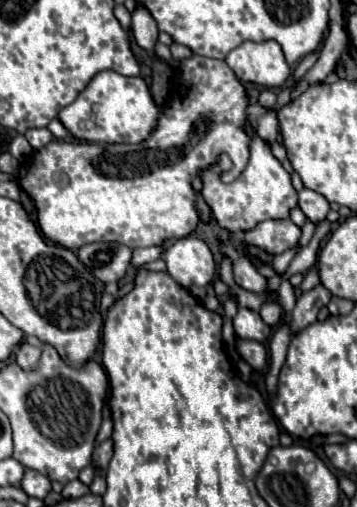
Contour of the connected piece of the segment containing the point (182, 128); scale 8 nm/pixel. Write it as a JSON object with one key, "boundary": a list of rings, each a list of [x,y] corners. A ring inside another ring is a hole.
{"boundary":[[[193,55],[191,59],[185,59],[185,61],[179,61],[179,79],[177,79],[177,85],[171,93],[171,103],[167,105],[167,109],[161,113],[159,117],[159,123],[157,123],[157,129],[153,131],[153,135],[147,139],[147,149],[145,149],[145,143],[137,143],[137,145],[127,145],[127,143],[121,143],[121,145],[107,145],[107,143],[67,143],[67,141],[59,141],[59,139],[53,139],[47,147],[39,149],[39,151],[33,151],[31,157],[29,157],[29,171],[25,175],[25,179],[19,183],[35,201],[37,205],[37,213],[39,213],[39,229],[43,231],[45,237],[53,239],[57,245],[61,247],[67,247],[67,249],[79,249],[81,245],[87,245],[87,243],[93,243],[93,241],[119,241],[131,249],[139,249],[139,247],[153,247],[153,245],[159,245],[159,243],[167,243],[167,241],[175,241],[175,239],[181,239],[181,237],[187,237],[195,225],[197,225],[197,209],[195,209],[195,189],[193,189],[193,177],[209,167],[211,163],[215,163],[215,159],[219,157],[219,153],[229,153],[231,161],[233,161],[233,167],[229,173],[223,173],[223,181],[225,183],[231,183],[241,171],[243,167],[247,165],[247,143],[249,143],[249,135],[241,129],[241,125],[247,121],[245,117],[245,107],[247,107],[247,99],[245,99],[245,89],[243,85],[237,81],[235,73],[227,67],[225,61],[221,59],[209,59],[209,57],[201,57],[201,55]]]}

